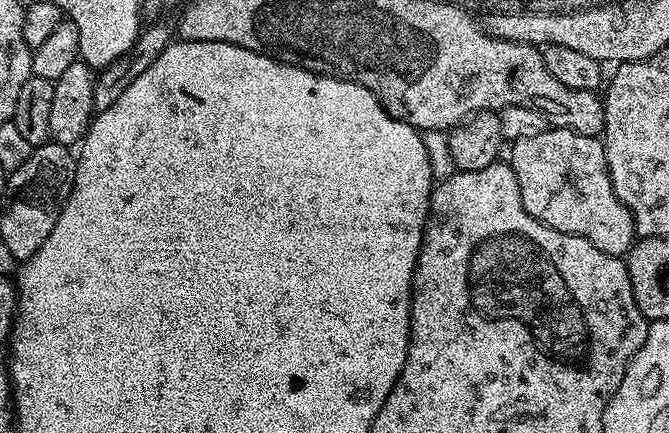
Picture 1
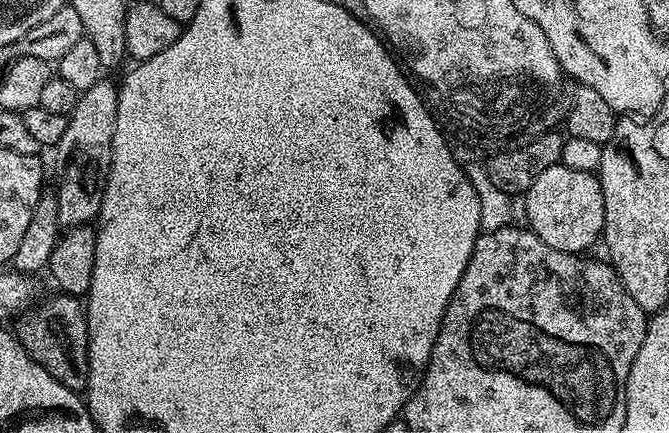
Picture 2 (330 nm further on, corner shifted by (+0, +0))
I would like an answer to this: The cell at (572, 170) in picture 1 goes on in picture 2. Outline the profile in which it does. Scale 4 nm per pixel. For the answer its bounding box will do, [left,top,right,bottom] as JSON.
[523,164,604,254]

